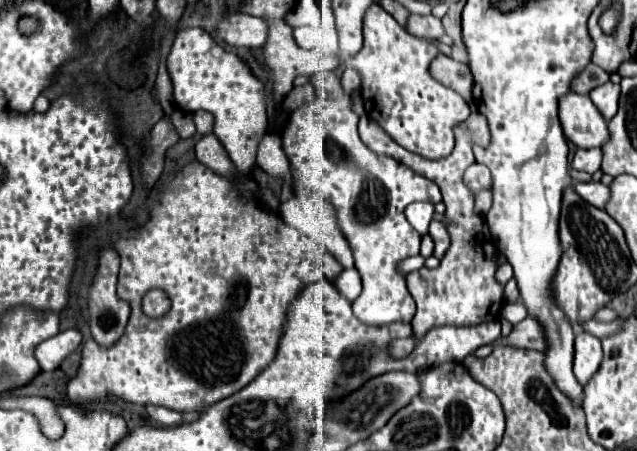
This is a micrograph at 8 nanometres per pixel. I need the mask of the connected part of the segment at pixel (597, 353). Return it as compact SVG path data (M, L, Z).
M586 331L576 333L576 341L574 341L574 375L582 385L586 385L588 379L598 371L600 361L602 361L600 339L586 333Z

